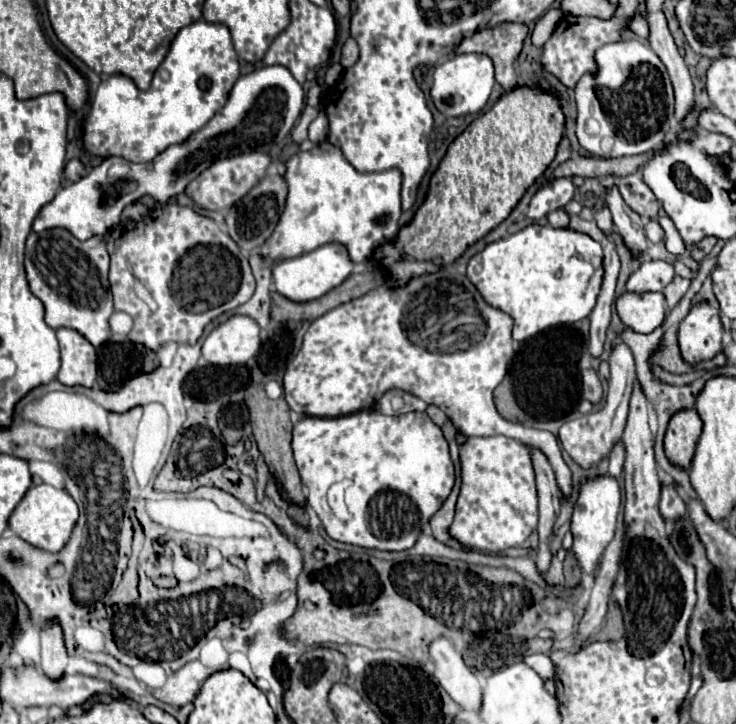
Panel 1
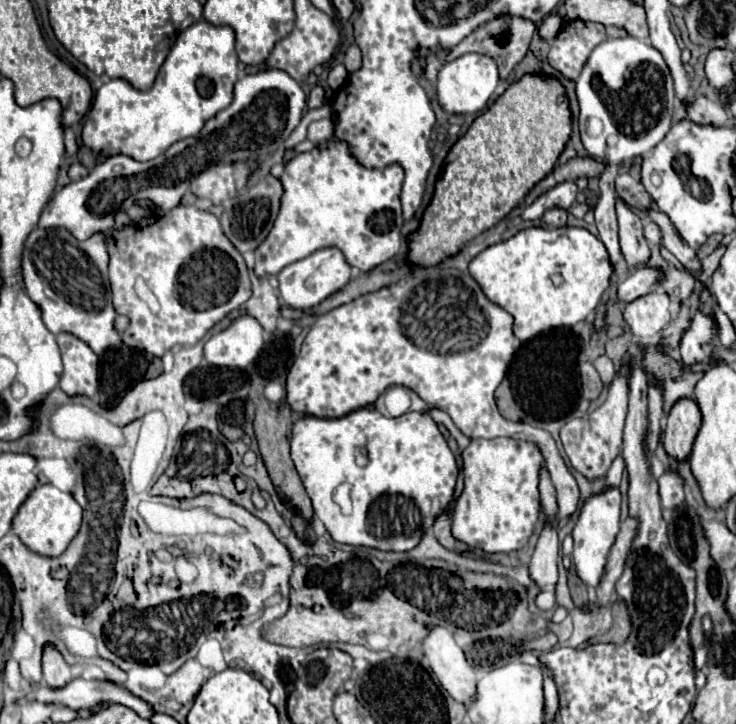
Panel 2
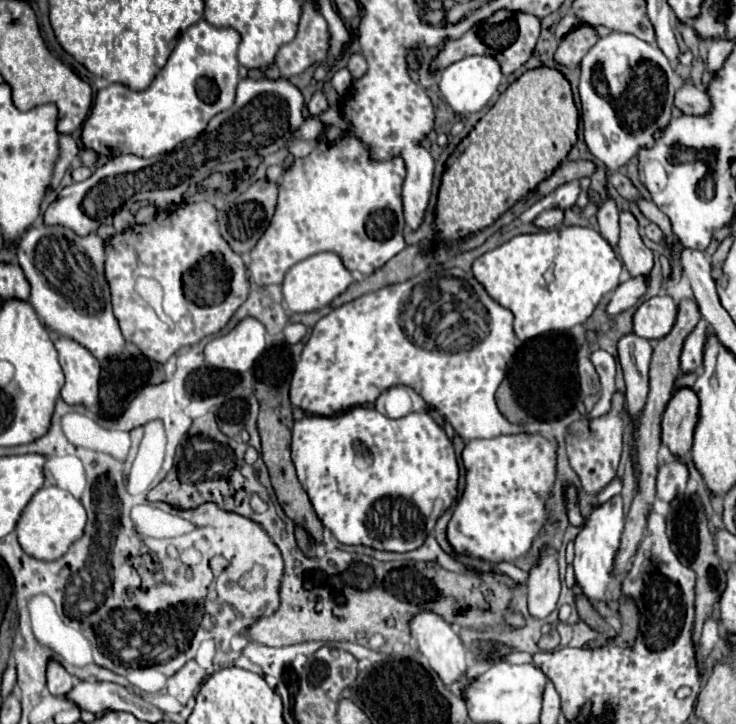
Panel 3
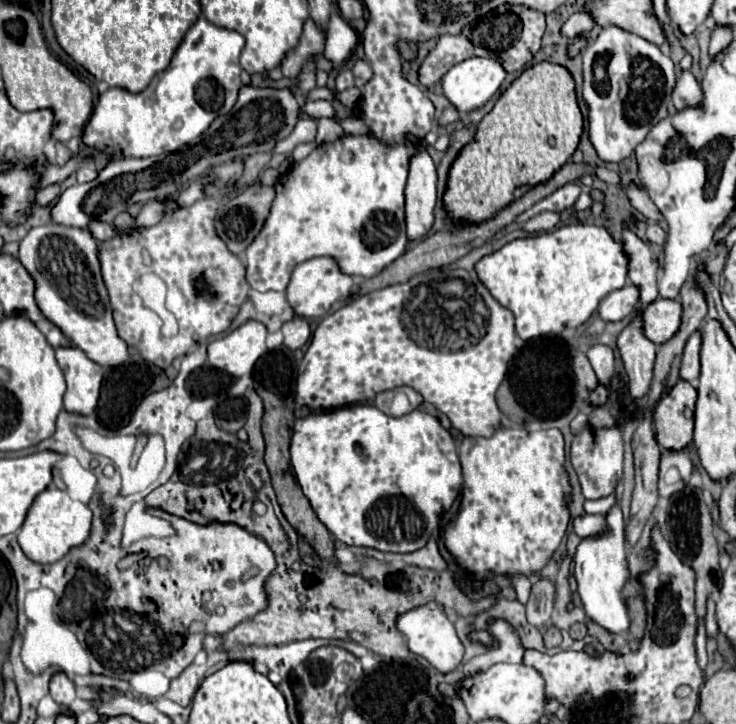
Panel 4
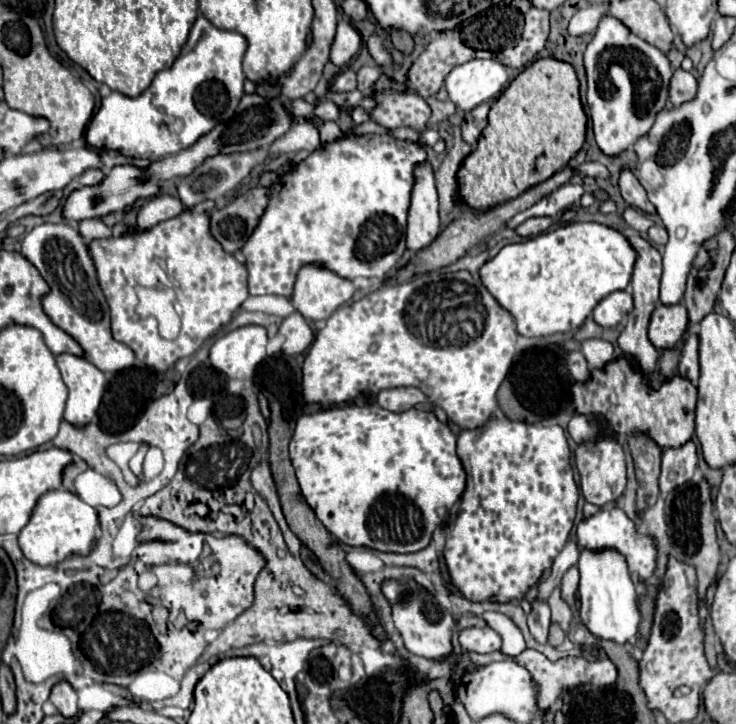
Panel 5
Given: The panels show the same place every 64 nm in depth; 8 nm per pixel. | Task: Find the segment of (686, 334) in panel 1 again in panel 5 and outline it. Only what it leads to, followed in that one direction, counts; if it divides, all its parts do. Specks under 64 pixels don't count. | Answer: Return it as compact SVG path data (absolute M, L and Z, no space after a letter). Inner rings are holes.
M688 334L684 346L682 346L682 358L678 364L678 372L680 376L688 378L690 382L698 382L698 336L696 334Z

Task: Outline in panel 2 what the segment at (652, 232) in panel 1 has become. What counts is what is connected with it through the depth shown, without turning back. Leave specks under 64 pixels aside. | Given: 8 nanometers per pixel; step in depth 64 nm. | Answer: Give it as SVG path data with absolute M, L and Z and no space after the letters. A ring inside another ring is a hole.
M652 220L646 222L646 226L644 226L644 236L646 236L646 240L652 242L652 244L660 244L660 242L662 242L662 232L660 232L658 224L654 224Z

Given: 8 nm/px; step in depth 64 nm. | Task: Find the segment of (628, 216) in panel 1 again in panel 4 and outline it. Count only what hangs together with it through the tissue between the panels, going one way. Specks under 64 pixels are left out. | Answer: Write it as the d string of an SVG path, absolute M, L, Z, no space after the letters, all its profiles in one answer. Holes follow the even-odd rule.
M626 224L622 226L622 244L624 254L628 256L628 278L640 288L640 310L658 298L656 272L658 256L646 246Z

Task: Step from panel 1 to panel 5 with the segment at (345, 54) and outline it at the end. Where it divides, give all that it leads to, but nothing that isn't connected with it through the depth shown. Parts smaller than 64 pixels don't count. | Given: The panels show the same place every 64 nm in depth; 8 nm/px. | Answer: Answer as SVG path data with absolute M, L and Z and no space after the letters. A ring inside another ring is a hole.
M362 66L356 72L356 78L358 78L358 90L368 92L372 88L372 84L380 78L380 70L376 66Z

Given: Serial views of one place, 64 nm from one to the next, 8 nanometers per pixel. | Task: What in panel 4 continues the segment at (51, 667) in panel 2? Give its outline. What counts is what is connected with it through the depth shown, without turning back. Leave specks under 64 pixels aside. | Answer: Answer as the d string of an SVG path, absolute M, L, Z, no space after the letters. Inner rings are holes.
M56 672L50 678L50 696L60 704L70 704L76 698L76 686L64 672Z

